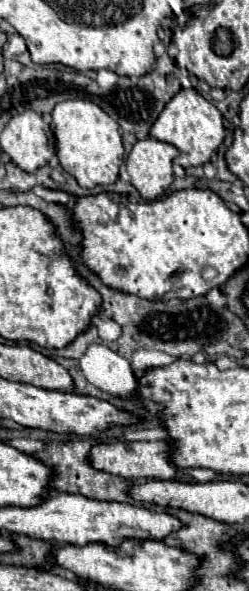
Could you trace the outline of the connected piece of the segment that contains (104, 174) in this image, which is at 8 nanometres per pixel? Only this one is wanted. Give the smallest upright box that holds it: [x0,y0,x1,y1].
[53,98,123,188]

